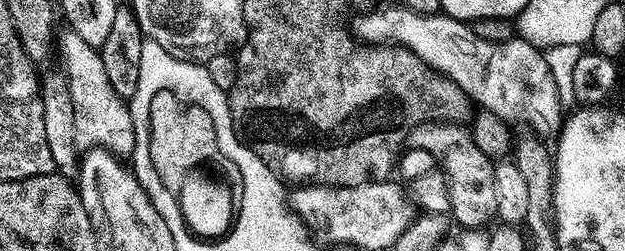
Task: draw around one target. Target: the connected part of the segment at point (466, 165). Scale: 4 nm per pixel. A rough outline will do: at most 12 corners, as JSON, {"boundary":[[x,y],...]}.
{"boundary":[[449,122],[408,135],[447,177],[464,230],[497,219],[494,160]]}

